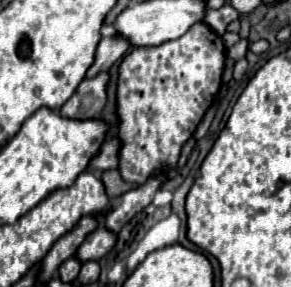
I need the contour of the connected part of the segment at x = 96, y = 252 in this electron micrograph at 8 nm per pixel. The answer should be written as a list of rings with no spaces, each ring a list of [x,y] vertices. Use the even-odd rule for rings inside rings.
[[[104,224],[94,230],[86,240],[84,244],[78,248],[76,256],[82,260],[82,262],[88,262],[88,260],[100,260],[102,256],[106,256],[114,246],[116,246],[116,240],[118,236],[114,232],[110,232]]]

